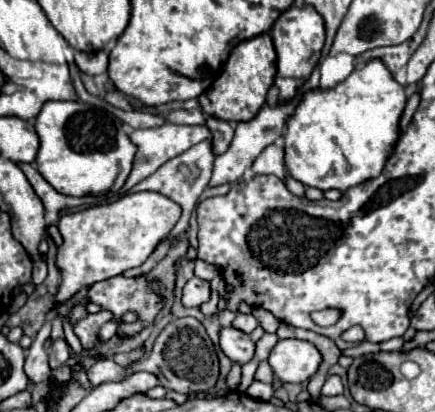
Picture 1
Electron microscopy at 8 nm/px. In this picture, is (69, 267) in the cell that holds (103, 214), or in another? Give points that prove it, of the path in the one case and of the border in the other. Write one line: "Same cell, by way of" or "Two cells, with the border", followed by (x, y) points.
Same cell, by way of (87, 225), (67, 265)

